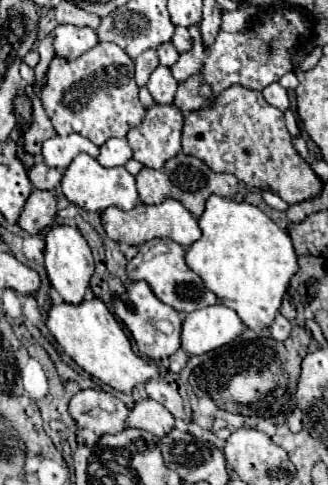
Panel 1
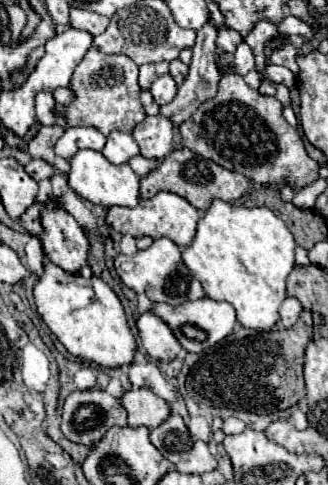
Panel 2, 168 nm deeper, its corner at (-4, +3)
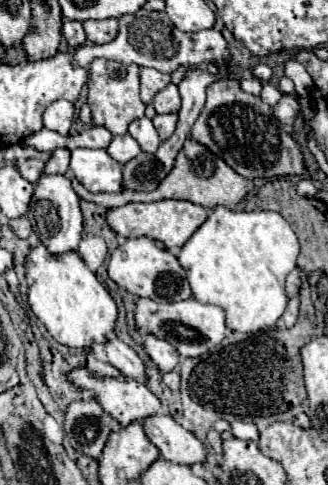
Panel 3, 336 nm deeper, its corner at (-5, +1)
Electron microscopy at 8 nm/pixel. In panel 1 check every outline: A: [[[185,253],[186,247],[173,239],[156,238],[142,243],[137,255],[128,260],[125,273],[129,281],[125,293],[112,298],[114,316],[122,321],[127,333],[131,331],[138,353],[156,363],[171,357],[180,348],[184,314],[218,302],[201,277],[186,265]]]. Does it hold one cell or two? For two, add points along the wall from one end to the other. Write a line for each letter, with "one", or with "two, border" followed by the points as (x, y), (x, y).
A: two, border (129, 281), (143, 281), (160, 300), (183, 314)

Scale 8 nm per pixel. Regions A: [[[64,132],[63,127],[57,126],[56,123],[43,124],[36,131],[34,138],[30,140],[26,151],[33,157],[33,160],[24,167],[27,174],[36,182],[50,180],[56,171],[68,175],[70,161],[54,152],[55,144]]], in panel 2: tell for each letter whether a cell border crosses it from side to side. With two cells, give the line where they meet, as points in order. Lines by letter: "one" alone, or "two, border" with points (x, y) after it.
A: two, border (33, 159), (45, 159), (56, 170)

